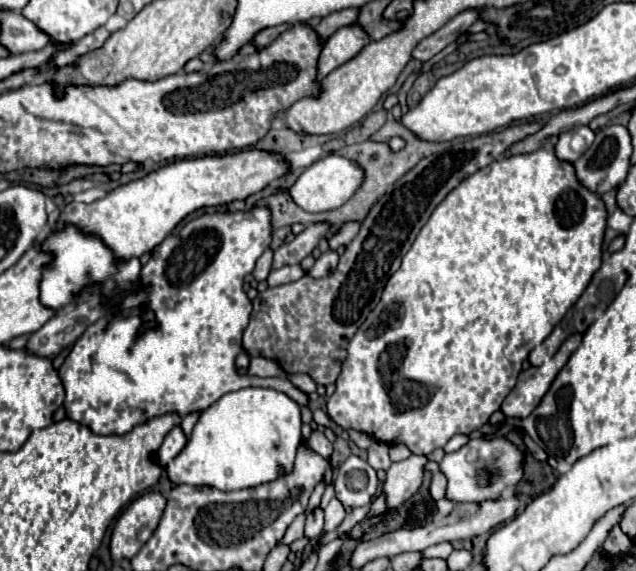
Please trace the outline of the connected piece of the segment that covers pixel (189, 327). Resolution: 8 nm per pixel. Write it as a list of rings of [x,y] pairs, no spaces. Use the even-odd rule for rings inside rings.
[[[255,206],[243,212],[227,210],[203,214],[189,220],[177,234],[169,234],[157,248],[153,248],[149,262],[141,270],[143,290],[131,292],[115,316],[107,314],[105,318],[91,324],[63,360],[59,376],[65,388],[63,406],[67,418],[77,424],[85,424],[93,434],[121,436],[155,416],[175,412],[183,418],[191,412],[203,412],[225,392],[246,387],[277,388],[305,406],[307,394],[295,388],[285,376],[262,378],[240,375],[235,366],[235,358],[243,348],[243,330],[251,316],[251,300],[243,292],[243,280],[253,272],[257,258],[271,246],[271,240],[271,210],[267,206]],[[141,306],[147,306],[155,312],[159,326],[149,330],[143,338],[137,338],[135,334]]]

